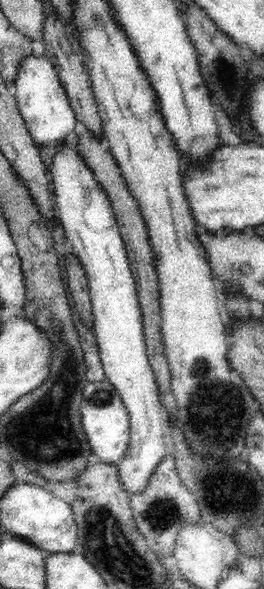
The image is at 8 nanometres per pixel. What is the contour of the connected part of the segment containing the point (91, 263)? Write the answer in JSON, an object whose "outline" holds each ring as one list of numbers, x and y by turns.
{"outline":[[78,131,71,132,63,140,63,144,56,148,56,153,52,156,50,170,50,182,52,185,52,196,56,216,63,227,68,242,72,244,72,250,79,259,81,266,86,272,88,280,88,290,91,297,91,307,93,307,93,328,99,343,100,359,104,368,106,378,116,388,121,395,122,401,126,406,130,416,130,442,123,460,117,464,119,482,128,494,135,494,144,491,150,482,150,476,154,474,159,462,169,452,169,442,166,440,165,409,160,399,158,384,152,371,149,358,147,357,147,347,143,330,142,312,138,301,136,282,131,270,130,260,127,256,126,244,123,242,122,233,119,230,112,204,101,187,99,181,95,179,93,171,85,165,85,159,81,157,78,150]]}

